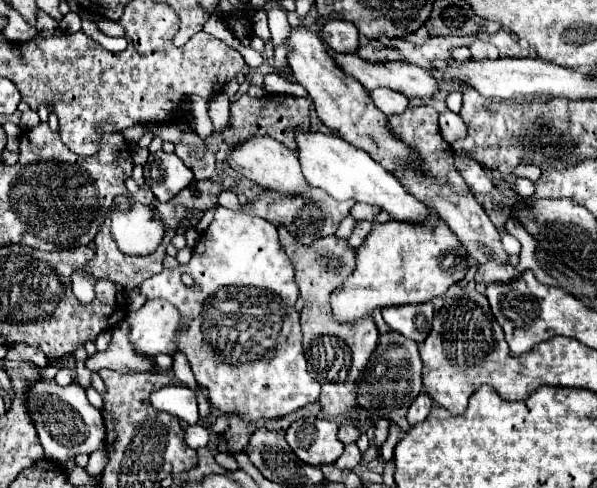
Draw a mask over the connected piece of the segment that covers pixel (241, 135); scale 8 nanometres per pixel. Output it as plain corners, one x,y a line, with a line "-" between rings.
243,94
239,100
231,102
231,116
229,124
223,130
223,142
227,146
239,146
241,142
247,142
249,138
255,136
271,136
279,142
283,142
289,150
297,152
297,142
295,142
295,130
309,130
309,98
297,98
297,96
287,96
287,94
265,94
261,98
253,98
249,94

